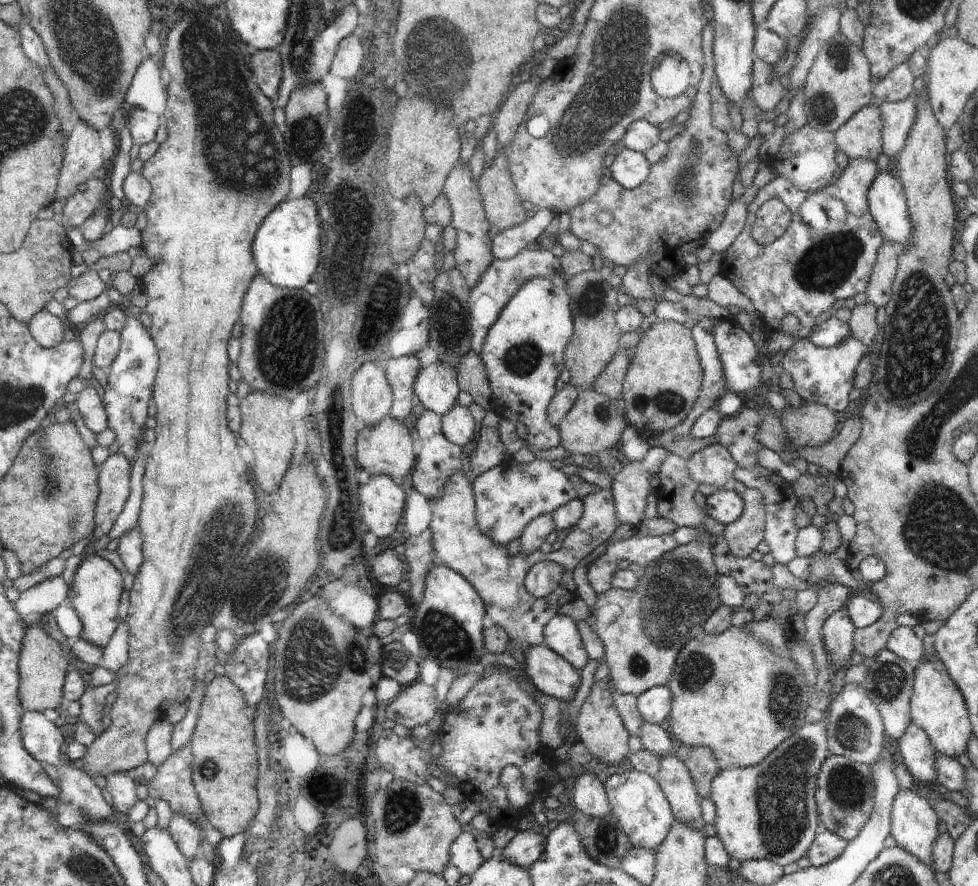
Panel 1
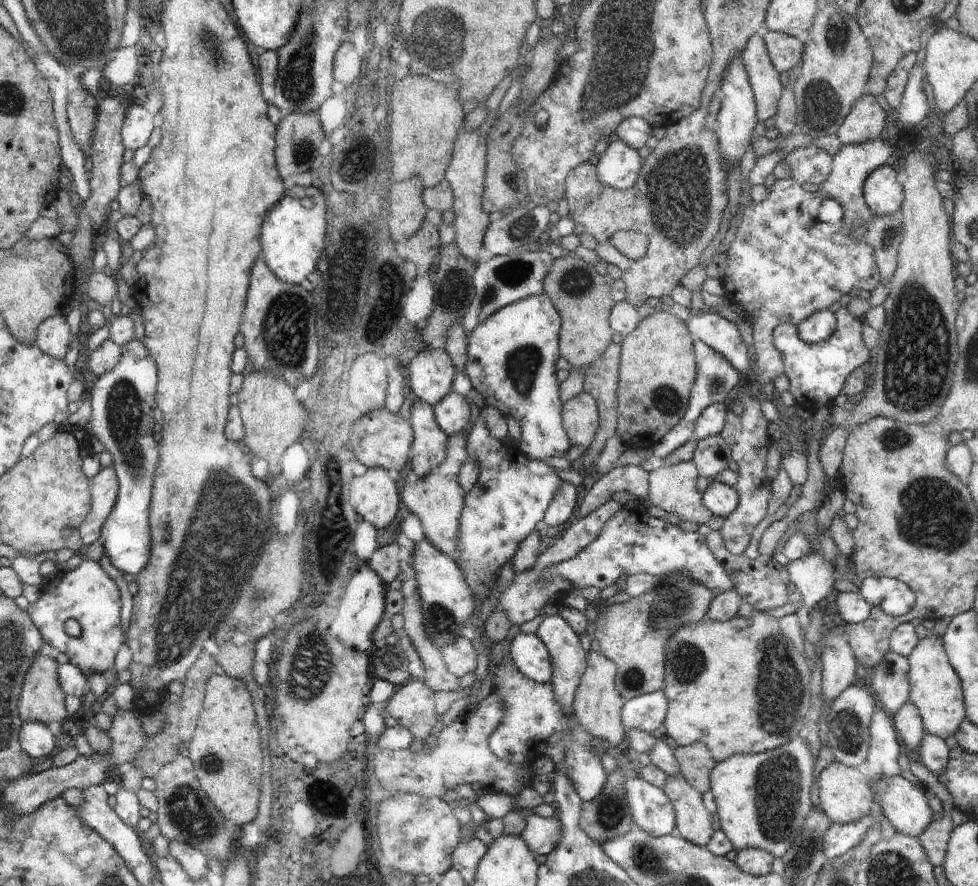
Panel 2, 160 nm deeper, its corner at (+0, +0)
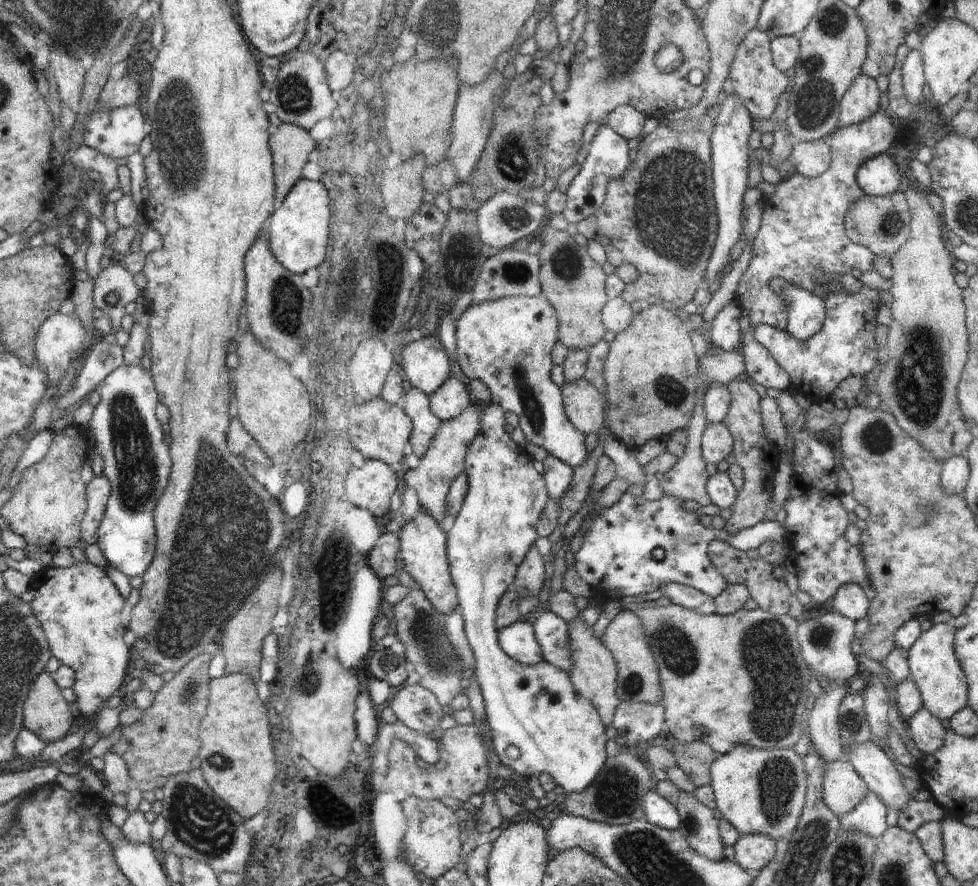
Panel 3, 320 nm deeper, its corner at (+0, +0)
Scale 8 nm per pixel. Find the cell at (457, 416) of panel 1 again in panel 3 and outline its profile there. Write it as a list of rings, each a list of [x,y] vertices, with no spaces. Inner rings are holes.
[[[454,373],[429,396],[429,405],[441,421],[447,421],[460,416],[469,407],[470,395],[467,381]]]

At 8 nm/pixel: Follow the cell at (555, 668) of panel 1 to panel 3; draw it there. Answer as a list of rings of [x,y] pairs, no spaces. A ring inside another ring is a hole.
[[[516,621],[510,626],[501,628],[497,633],[500,648],[510,658],[528,666],[544,661],[532,623]]]

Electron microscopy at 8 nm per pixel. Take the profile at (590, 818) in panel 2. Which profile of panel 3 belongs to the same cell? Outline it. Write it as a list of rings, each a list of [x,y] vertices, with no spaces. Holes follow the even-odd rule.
[[[623,744],[618,754],[607,757],[604,766],[589,787],[580,792],[566,794],[565,810],[568,810],[570,815],[578,815],[608,826],[625,825],[644,820],[643,796],[652,790],[655,790],[655,778],[649,768]]]

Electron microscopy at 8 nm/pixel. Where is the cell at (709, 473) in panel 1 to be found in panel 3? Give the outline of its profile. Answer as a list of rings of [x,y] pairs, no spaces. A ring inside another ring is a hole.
[[[708,423],[700,440],[706,462],[718,464],[733,451],[733,438],[728,427],[722,423]]]

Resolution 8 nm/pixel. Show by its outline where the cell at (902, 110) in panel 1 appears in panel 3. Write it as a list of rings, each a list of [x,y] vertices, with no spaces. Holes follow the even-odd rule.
[[[909,49],[902,65],[902,78],[907,101],[913,105],[923,106],[925,99],[922,88],[925,83],[925,68],[920,50]]]

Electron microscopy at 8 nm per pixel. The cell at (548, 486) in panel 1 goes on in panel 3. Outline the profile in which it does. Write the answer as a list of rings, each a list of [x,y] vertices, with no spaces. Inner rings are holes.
[[[489,402],[483,409],[481,416],[481,423],[479,428],[479,433],[476,438],[472,440],[470,446],[468,447],[463,472],[466,473],[468,477],[468,488],[466,491],[466,498],[462,503],[462,508],[455,518],[454,525],[452,529],[447,533],[447,557],[450,565],[450,574],[453,584],[457,588],[458,604],[457,609],[462,613],[464,617],[464,630],[467,634],[467,639],[471,649],[473,650],[473,655],[475,656],[475,681],[479,684],[481,695],[483,696],[483,701],[485,702],[485,713],[486,719],[488,721],[488,726],[490,730],[490,736],[492,739],[492,746],[494,752],[498,755],[501,760],[501,764],[509,767],[514,772],[521,775],[522,778],[529,778],[530,776],[540,776],[542,773],[548,773],[552,778],[559,784],[563,786],[566,794],[571,792],[580,792],[584,788],[589,787],[592,781],[596,778],[600,769],[604,766],[606,762],[606,726],[602,724],[600,715],[593,704],[577,694],[576,689],[570,682],[569,676],[566,671],[560,670],[557,666],[550,664],[546,661],[540,661],[538,664],[533,664],[528,666],[519,663],[517,660],[510,658],[501,648],[498,642],[498,630],[495,625],[496,609],[501,599],[501,596],[512,586],[513,580],[516,576],[517,568],[519,564],[524,560],[524,557],[528,554],[528,551],[534,546],[535,541],[538,538],[537,533],[537,522],[540,515],[545,509],[546,503],[549,499],[549,494],[547,491],[547,486],[545,483],[545,478],[540,475],[532,465],[533,458],[528,455],[526,450],[514,443],[514,440],[510,437],[510,434],[504,431],[504,413],[505,410],[492,402]]]

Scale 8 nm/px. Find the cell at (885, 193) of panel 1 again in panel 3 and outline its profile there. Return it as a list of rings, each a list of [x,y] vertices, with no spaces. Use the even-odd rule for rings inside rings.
[[[882,153],[864,160],[856,178],[865,195],[883,197],[898,191],[902,173],[901,166],[889,154]]]

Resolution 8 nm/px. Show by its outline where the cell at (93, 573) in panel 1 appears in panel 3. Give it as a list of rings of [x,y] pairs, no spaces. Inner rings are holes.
[[[88,561],[77,562],[67,569],[48,568],[47,573],[33,579],[33,587],[35,599],[30,606],[44,631],[50,652],[75,672],[72,689],[77,709],[86,720],[94,722],[108,698],[114,692],[124,693],[128,687],[132,661],[129,647],[124,643],[126,628],[120,623],[126,600],[108,575]]]

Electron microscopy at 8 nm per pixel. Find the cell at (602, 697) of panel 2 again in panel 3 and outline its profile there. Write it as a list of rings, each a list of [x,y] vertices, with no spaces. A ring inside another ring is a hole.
[[[580,615],[575,616],[574,620],[567,622],[569,651],[571,652],[572,666],[567,672],[570,682],[581,697],[589,700],[600,715],[602,724],[612,726],[613,716],[621,700],[616,696],[616,677],[617,664],[612,653],[606,645],[594,635],[592,627],[584,623]]]

